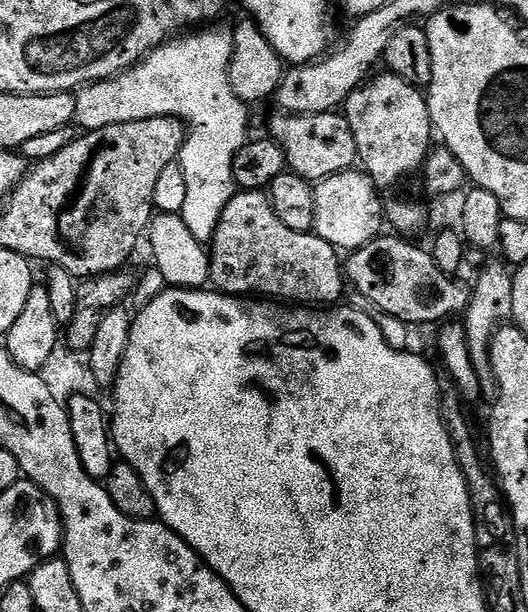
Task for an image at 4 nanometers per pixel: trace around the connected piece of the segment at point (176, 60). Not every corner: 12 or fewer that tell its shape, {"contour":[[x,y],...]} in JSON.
{"contour":[[234,36],[176,37],[75,94],[87,132],[177,118],[189,232],[212,241],[237,193],[249,106]]}

